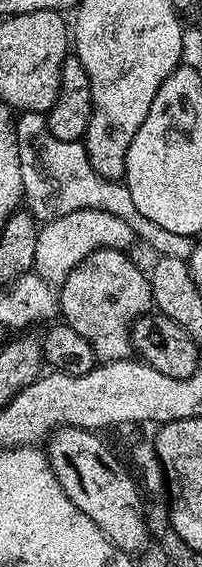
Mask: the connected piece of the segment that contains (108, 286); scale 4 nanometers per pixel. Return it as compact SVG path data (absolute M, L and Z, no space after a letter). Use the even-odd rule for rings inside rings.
M96 250L90 256L86 256L86 260L82 260L82 264L78 264L75 270L70 272L70 276L66 276L58 290L63 321L70 328L74 328L74 332L79 332L81 336L86 336L86 340L90 340L90 348L94 348L101 363L117 362L133 353L132 332L136 321L143 318L154 306L149 275L145 271L143 274L136 267L135 260L127 258L128 256L123 250Z

